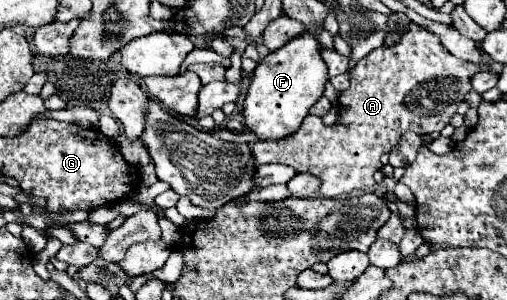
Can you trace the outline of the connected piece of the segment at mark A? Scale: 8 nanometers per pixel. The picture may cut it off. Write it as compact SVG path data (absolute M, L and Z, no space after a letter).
M409 24L409 30L401 36L401 40L395 46L387 46L381 50L373 50L365 60L361 60L350 73L350 86L339 94L339 120L333 126L325 126L321 118L307 116L303 120L303 126L285 140L279 142L255 142L251 152L255 154L255 160L261 164L287 164L297 168L299 172L309 172L321 178L321 196L325 198L339 198L343 194L349 194L353 190L371 188L375 184L373 174L381 168L379 158L389 152L403 132L415 132L415 134L431 134L441 132L451 116L457 112L457 106L463 102L465 94L471 90L471 74L485 70L483 66L475 66L471 62L459 60L453 54L449 54L439 38L417 24Z

